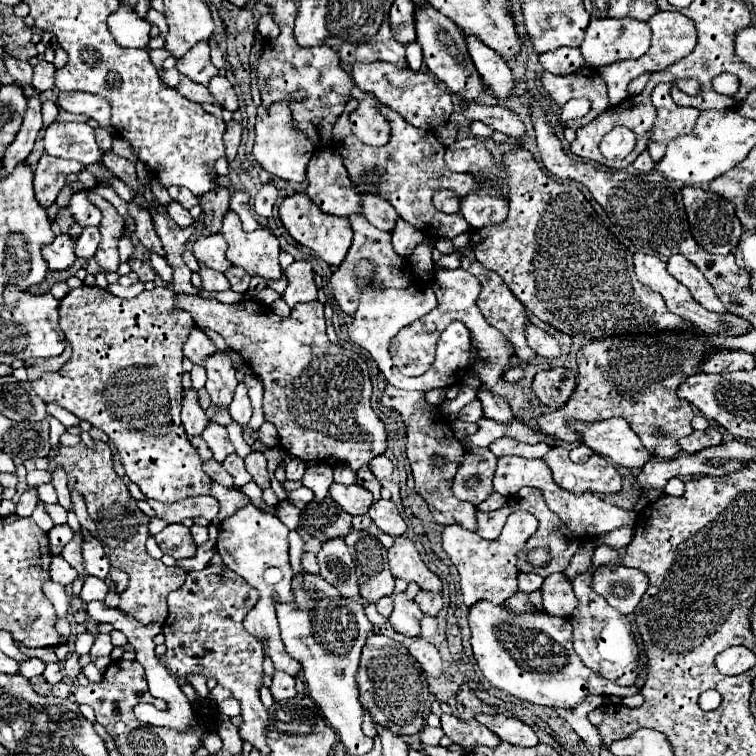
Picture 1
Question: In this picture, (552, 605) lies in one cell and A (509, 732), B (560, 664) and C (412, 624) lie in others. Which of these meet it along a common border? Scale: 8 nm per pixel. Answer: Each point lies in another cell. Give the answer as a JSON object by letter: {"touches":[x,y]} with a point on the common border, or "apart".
{"A":"apart","B":{"touches":[555,615]},"C":"apart"}

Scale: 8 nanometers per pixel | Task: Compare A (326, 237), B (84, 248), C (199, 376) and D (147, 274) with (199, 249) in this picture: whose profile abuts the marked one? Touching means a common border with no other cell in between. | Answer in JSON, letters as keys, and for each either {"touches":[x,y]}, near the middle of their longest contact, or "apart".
{"A":"apart","B":"apart","C":"apart","D":"apart"}

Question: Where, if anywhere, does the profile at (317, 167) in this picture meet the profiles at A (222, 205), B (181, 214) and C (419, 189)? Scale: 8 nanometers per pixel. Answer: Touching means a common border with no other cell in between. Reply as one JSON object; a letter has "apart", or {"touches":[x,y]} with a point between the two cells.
{"A":"apart","B":"apart","C":{"touches":[346,170]}}

